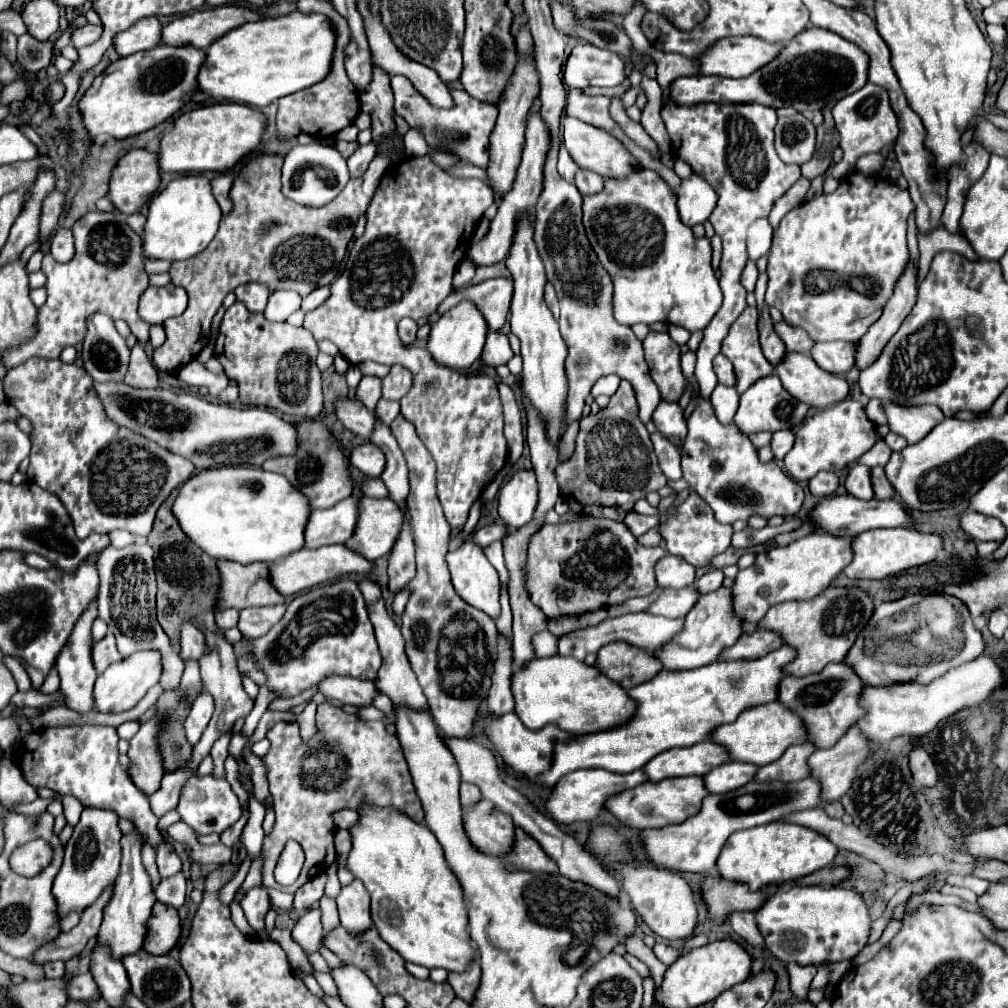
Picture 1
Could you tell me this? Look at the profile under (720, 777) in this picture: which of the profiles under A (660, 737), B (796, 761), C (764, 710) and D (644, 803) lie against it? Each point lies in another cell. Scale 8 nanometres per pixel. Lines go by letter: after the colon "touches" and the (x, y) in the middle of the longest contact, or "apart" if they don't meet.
A: apart
B: touches (753, 773)
C: touches (745, 761)
D: touches (704, 785)

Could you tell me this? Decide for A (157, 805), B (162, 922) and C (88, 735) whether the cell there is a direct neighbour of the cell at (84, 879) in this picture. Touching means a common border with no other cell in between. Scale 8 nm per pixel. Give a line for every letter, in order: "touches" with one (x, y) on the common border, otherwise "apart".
A: apart
B: apart
C: touches (104, 808)

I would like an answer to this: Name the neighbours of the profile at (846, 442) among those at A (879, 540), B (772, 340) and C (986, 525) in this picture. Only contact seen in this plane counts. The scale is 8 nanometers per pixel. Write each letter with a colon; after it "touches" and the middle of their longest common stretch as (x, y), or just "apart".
A: apart
B: apart
C: apart

